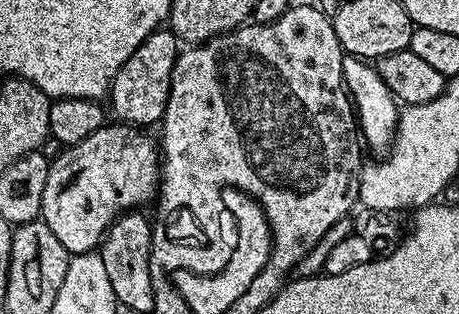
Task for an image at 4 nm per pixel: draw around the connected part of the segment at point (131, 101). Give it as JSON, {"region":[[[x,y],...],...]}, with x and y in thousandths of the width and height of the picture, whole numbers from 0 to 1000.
{"region":[[[355,83],[316,127],[270,197],[270,210],[253,236],[240,274],[235,322],[248,341],[248,357],[259,385],[285,401],[318,401],[309,395],[342,398],[353,379],[366,299],[370,296],[370,252],[375,223],[388,194],[392,131],[368,86]]]}

